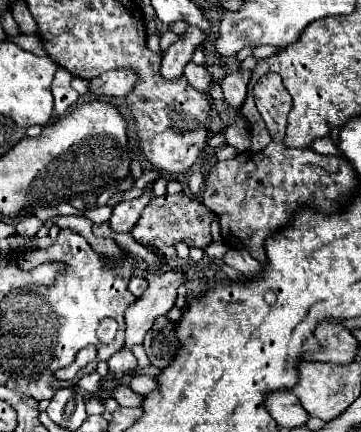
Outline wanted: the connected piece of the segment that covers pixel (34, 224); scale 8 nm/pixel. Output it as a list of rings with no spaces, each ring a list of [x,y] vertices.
[[[26,215],[22,217],[18,223],[16,223],[16,233],[18,235],[26,235],[26,237],[36,237],[38,229],[42,227],[42,221],[32,217],[32,215]]]

